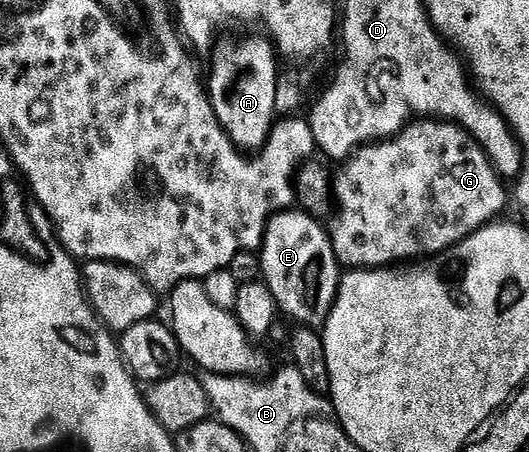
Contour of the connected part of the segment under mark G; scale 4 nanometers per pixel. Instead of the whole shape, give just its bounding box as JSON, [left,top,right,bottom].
[328,118,511,269]

